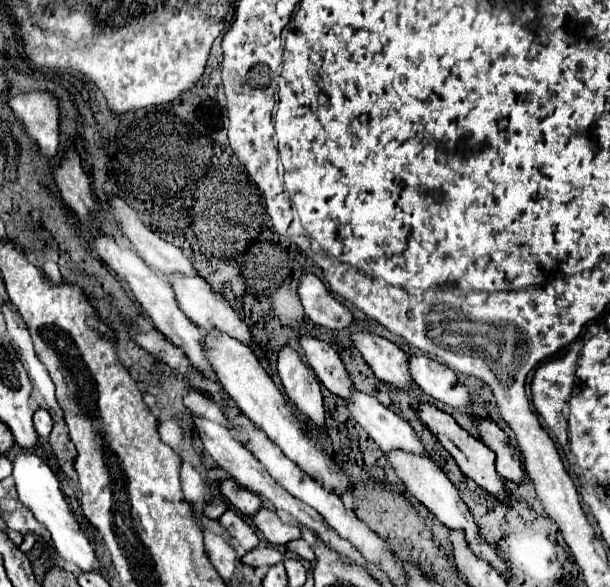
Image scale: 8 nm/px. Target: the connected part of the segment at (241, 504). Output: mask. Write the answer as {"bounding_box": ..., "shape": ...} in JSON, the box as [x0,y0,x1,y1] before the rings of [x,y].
{"bounding_box":[220,479,264,515],"shape":[[[234,479],[222,481],[220,491],[222,491],[224,497],[226,497],[240,513],[244,513],[244,515],[254,515],[254,513],[258,513],[258,511],[264,507],[262,499],[260,499],[256,493],[240,487]]]}

